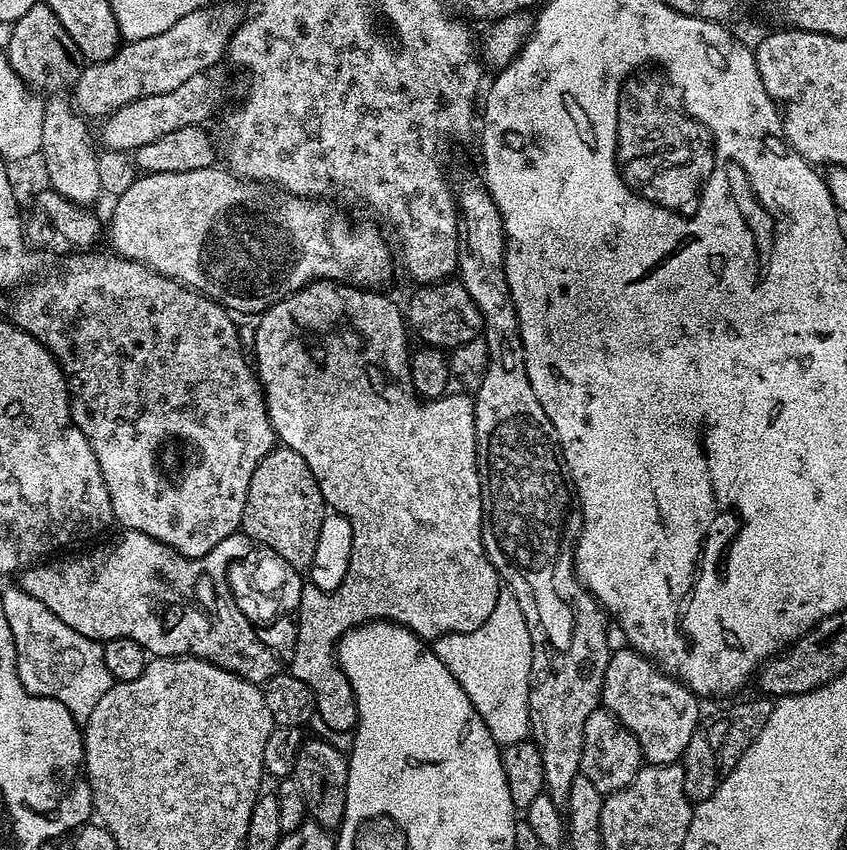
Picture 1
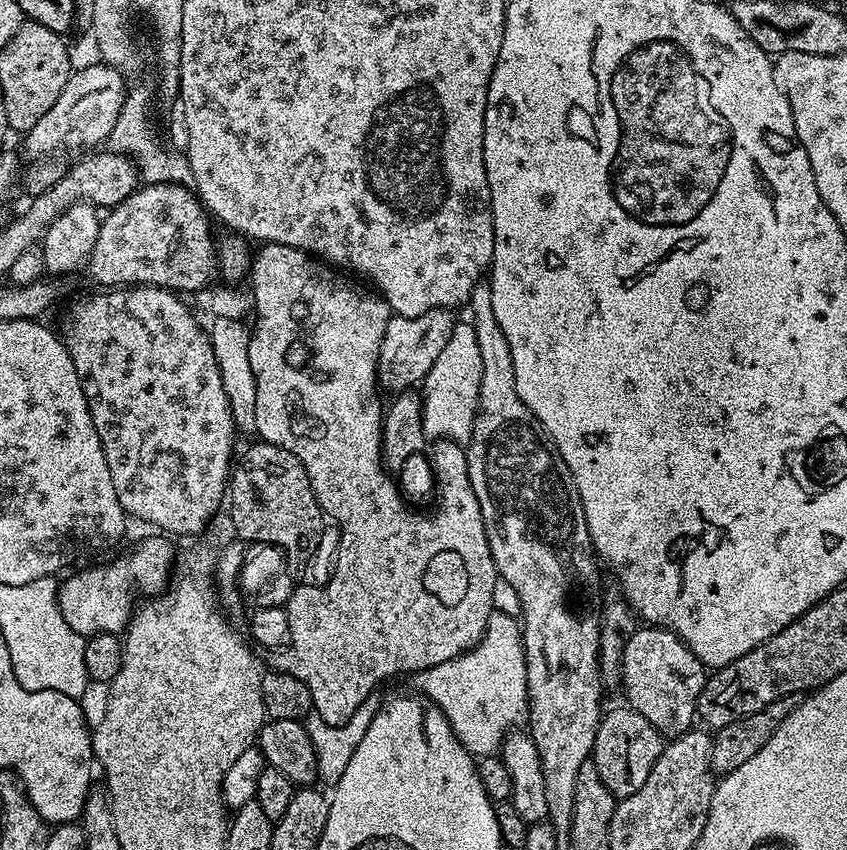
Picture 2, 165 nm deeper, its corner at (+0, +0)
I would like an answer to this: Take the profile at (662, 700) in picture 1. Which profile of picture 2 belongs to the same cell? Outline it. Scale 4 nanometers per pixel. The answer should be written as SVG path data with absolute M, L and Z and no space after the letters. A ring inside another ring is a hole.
M640 626L632 633L626 642L622 662L620 663L620 680L624 684L624 696L627 707L633 708L654 730L658 730L661 737L675 738L693 727L692 719L698 716L700 695L704 689L706 669L704 663L687 648L672 632L655 626Z

